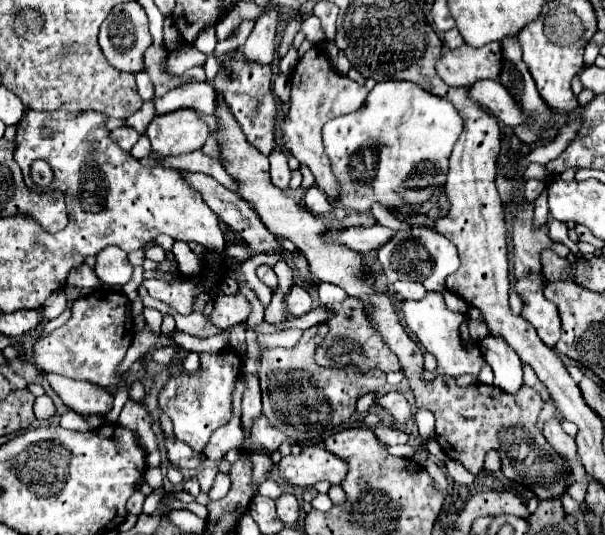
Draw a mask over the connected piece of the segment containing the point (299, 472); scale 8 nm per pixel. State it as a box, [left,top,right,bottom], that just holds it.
[277,444,347,488]

